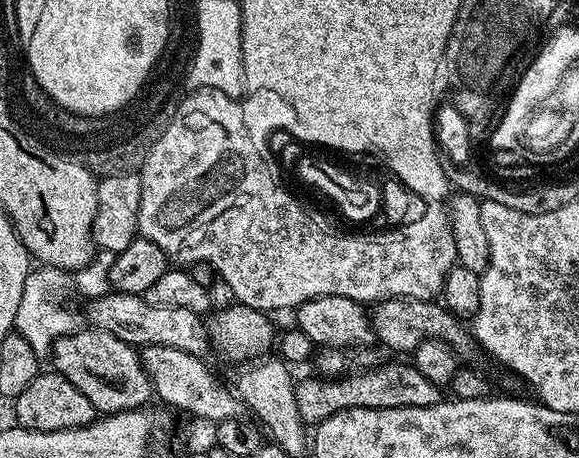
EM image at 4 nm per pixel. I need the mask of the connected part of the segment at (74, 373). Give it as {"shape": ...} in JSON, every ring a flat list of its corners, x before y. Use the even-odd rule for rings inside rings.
{"shape":[[94,327,80,328,56,341,53,348,54,357,54,372,69,379,69,383,73,383,73,387,77,387,77,391,81,391,81,395,85,395,89,399,89,403,93,403,96,414,106,415,108,413,124,413,130,409,141,409,148,404,147,400,152,400,151,376,145,371,140,350,136,346,117,339,117,335,109,335,109,331,99,331]]}

